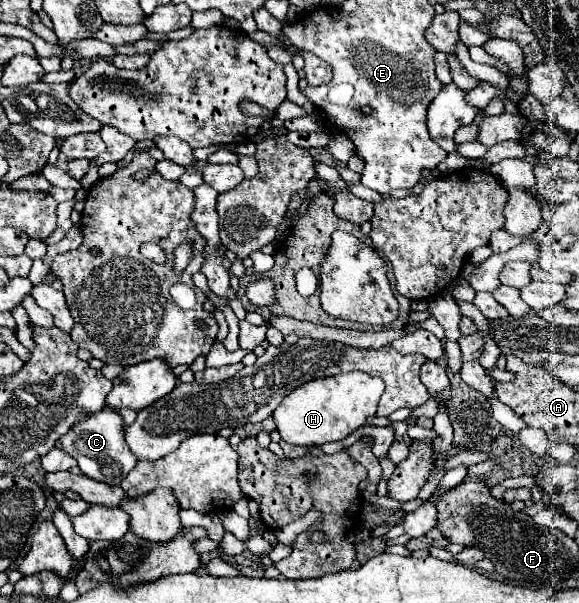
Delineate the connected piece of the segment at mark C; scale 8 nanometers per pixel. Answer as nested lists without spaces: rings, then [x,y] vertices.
[[[103,407],[103,411],[99,411],[97,415],[85,415],[85,419],[77,421],[71,431],[61,437],[61,447],[65,453],[77,459],[83,475],[111,485],[119,485],[125,475],[137,465],[137,457],[129,451],[129,445],[125,443],[123,417],[119,415],[119,411],[113,411],[109,407]]]

